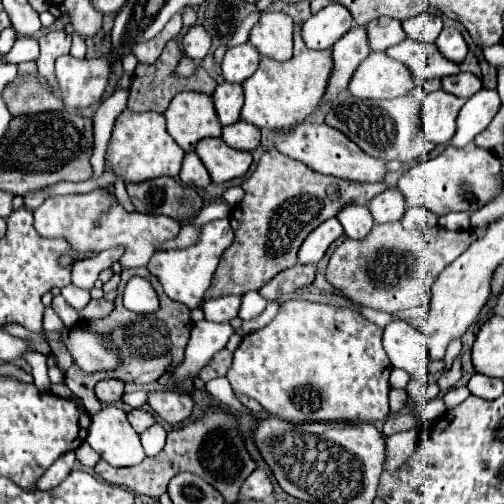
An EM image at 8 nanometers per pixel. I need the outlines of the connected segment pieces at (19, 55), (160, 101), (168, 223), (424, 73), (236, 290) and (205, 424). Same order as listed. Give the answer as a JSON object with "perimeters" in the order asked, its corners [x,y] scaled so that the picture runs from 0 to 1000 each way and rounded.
{"perimeters":[[[[38,73],[26,89],[26,97],[14,105],[18,125],[42,125],[42,121],[69,121],[77,109],[77,85],[62,73]]],[[[335,81],[327,89],[319,113],[312,117],[312,125],[304,125],[304,129],[276,125],[272,137],[268,137],[268,145],[264,145],[264,157],[260,157],[260,188],[256,188],[252,212],[260,220],[272,220],[272,224],[280,224],[280,220],[323,224],[331,216],[331,204],[339,204],[339,196],[351,185],[359,185],[359,181],[395,181],[395,185],[411,185],[411,188],[419,188],[427,181],[431,161],[419,157],[403,133],[395,133],[391,145],[383,153],[375,153],[375,157],[367,157],[367,153],[343,153],[343,137],[347,137],[347,129],[355,121],[359,121],[359,97],[351,93],[347,81]]],[[[192,371],[165,387],[97,387],[89,403],[69,415],[69,454],[81,470],[129,474],[153,502],[200,502],[208,494],[244,490],[236,514],[240,530],[292,526],[315,490],[347,474],[359,446],[327,427],[288,427],[276,419],[252,419],[240,399],[208,371]]],[[[804,77],[792,89],[772,93],[764,105],[772,113],[804,125],[812,133],[812,141],[819,145],[827,165],[911,145],[911,129],[883,117],[875,109],[875,101],[867,101],[867,93],[851,89],[851,85]]],[[[546,292],[526,300],[502,347],[478,367],[486,391],[458,423],[466,474],[438,506],[423,562],[403,593],[514,577],[550,542],[589,526],[589,498],[625,450],[665,431],[688,407],[728,407],[744,387],[768,375],[764,363],[700,363],[692,375],[685,367],[688,363],[657,363],[653,347],[613,339],[605,323],[558,308]]],[[[411,804],[403,823],[387,835],[347,847],[331,863],[331,879],[323,895],[308,907],[288,907],[276,923],[264,927],[220,927],[208,915],[196,915],[188,923],[188,938],[200,942],[208,954],[252,966],[268,978],[296,982],[296,986],[319,986],[331,974],[331,958],[363,935],[387,938],[411,958],[419,958],[450,998],[466,998],[474,986],[478,958],[490,942],[498,942],[510,931],[510,919],[486,891],[486,871],[478,859],[474,831],[446,808]]]]}

